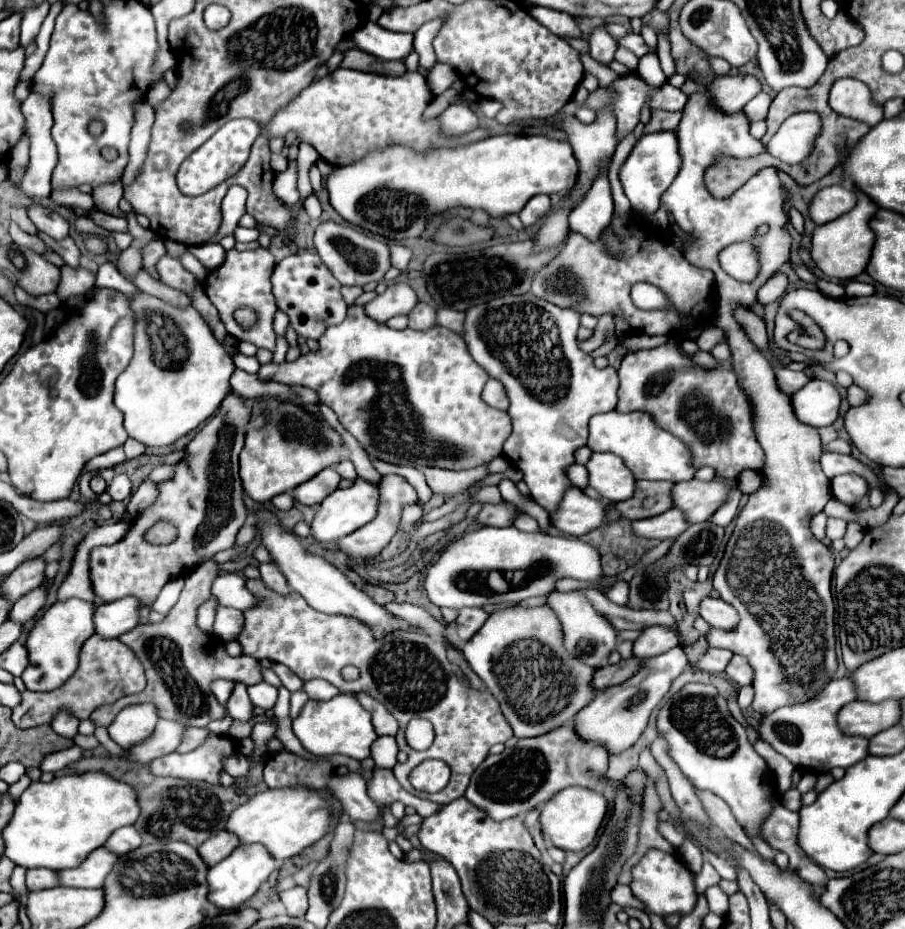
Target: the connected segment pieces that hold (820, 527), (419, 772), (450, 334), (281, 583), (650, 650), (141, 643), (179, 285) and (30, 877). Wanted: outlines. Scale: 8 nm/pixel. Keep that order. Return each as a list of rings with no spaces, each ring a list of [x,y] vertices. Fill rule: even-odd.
[[[816,513],[810,521],[810,531],[814,533],[816,539],[824,539],[824,529],[826,529],[826,515],[824,513]]]
[[[426,759],[410,773],[410,783],[414,789],[440,791],[448,785],[448,765],[444,761]]]
[[[352,305],[348,307],[348,315],[346,319],[340,323],[340,325],[334,325],[334,327],[328,327],[328,331],[320,337],[318,341],[318,351],[316,353],[306,353],[306,355],[300,355],[294,363],[286,361],[282,365],[276,365],[274,361],[268,363],[268,365],[262,365],[258,375],[262,379],[274,379],[274,381],[280,381],[280,383],[286,383],[286,385],[302,385],[302,387],[310,387],[318,393],[318,397],[322,399],[324,405],[328,405],[336,415],[338,415],[338,421],[342,423],[342,427],[346,431],[350,431],[358,443],[366,449],[366,453],[370,457],[378,457],[382,461],[388,461],[388,463],[394,463],[394,465],[410,465],[410,467],[416,467],[416,469],[422,469],[422,467],[440,467],[440,469],[470,469],[470,467],[478,467],[478,465],[484,465],[484,463],[490,463],[494,457],[498,457],[502,453],[502,445],[504,441],[510,437],[510,431],[512,431],[512,421],[510,421],[510,415],[506,411],[500,411],[500,409],[494,409],[494,407],[488,407],[488,403],[484,403],[482,399],[482,389],[486,385],[486,381],[490,379],[490,375],[472,359],[472,355],[468,353],[468,347],[464,345],[464,339],[460,339],[458,333],[446,329],[446,327],[434,327],[432,331],[412,331],[412,329],[404,329],[404,331],[396,331],[396,329],[390,329],[386,323],[380,323],[372,317],[366,315],[364,307],[362,305]],[[380,395],[386,395],[386,413],[388,413],[388,437],[384,435],[374,435],[374,423],[376,421],[382,421],[378,419],[380,411],[376,407],[378,403],[378,397]]]
[[[262,563],[260,567],[260,573],[262,573],[262,581],[266,583],[266,587],[270,587],[272,591],[280,593],[280,595],[290,595],[290,587],[284,579],[284,575],[276,569],[276,565],[272,563]]]
[[[646,627],[640,637],[634,641],[632,653],[636,659],[648,659],[656,657],[672,647],[676,647],[676,635],[672,631],[666,631],[666,627]]]
[[[216,561],[198,565],[196,571],[192,571],[186,577],[186,583],[184,583],[177,605],[173,606],[164,621],[154,623],[154,625],[138,625],[132,631],[118,637],[122,643],[126,643],[136,653],[136,657],[144,665],[148,685],[142,693],[122,697],[110,707],[106,705],[98,707],[90,715],[94,725],[108,727],[126,705],[150,701],[160,707],[160,717],[164,719],[178,721],[182,725],[206,727],[210,721],[220,719],[224,715],[224,707],[216,701],[210,689],[214,679],[234,679],[246,685],[262,681],[256,659],[246,657],[246,655],[230,657],[226,653],[226,643],[222,639],[200,631],[200,627],[196,625],[196,611],[202,605],[202,597],[210,597],[210,589],[218,573],[220,569]]]
[[[164,255],[164,257],[156,263],[156,271],[158,271],[162,283],[166,283],[166,285],[170,285],[170,287],[174,287],[174,289],[180,289],[180,291],[184,291],[184,293],[188,293],[188,295],[190,295],[190,293],[198,287],[198,283],[200,283],[190,271],[186,271],[186,269],[182,267],[182,263],[180,263],[178,259],[172,259],[172,257],[168,257],[168,255]]]
[[[28,869],[26,871],[26,887],[28,887],[28,891],[58,887],[56,873],[50,869]]]

